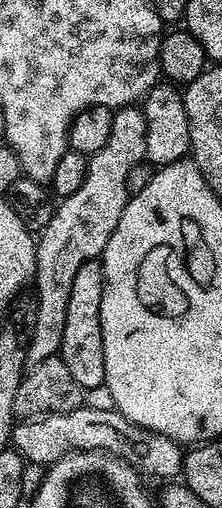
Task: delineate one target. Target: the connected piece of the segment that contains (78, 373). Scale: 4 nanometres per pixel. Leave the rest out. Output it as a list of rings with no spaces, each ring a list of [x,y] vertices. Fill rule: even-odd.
[[[89,258],[72,280],[72,292],[68,292],[68,317],[64,320],[64,340],[60,357],[68,364],[72,380],[80,384],[83,391],[103,385],[106,381],[104,368],[104,340],[100,328],[100,300],[104,296],[104,268],[98,258]]]

